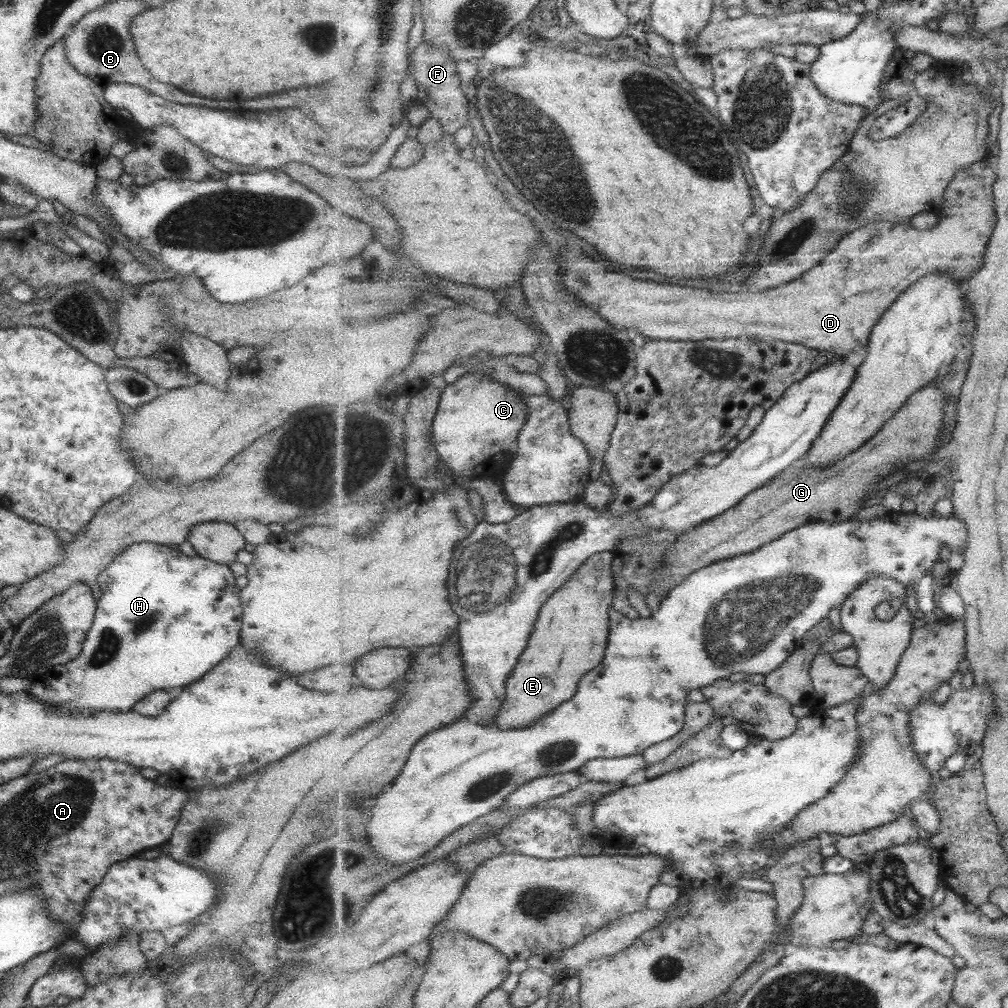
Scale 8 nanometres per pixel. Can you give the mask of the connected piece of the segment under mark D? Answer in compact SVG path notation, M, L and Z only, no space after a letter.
M983 159L978 163L973 163L970 167L964 168L959 171L949 183L947 194L945 196L946 203L950 206L950 209L945 205L945 211L940 212L940 221L935 228L919 230L909 223L893 223L889 221L877 221L866 225L857 225L852 228L845 236L841 238L840 242L836 244L836 247L827 258L825 258L812 270L805 272L805 275L801 276L801 279L791 281L776 287L773 289L763 290L762 292L755 292L754 290L724 290L723 294L713 294L707 290L697 290L697 288L685 288L685 286L669 286L669 284L655 284L655 282L645 282L645 280L635 280L631 276L623 276L623 274L617 274L617 272L605 272L605 264L599 264L599 262L591 262L583 252L577 252L577 250L571 250L567 248L563 254L563 268L561 268L559 274L561 274L561 282L565 285L567 291L575 295L575 299L579 300L579 303L583 307L589 307L593 311L597 311L603 319L609 321L615 328L627 328L638 330L641 334L645 335L649 340L671 340L671 341L701 341L706 339L712 340L726 340L735 339L747 334L751 339L756 340L781 340L784 342L793 342L795 344L803 344L811 349L817 349L818 351L827 351L829 354L834 354L835 357L840 358L857 358L864 354L864 351L868 348L868 344L871 340L873 327L876 326L879 320L884 316L885 312L889 311L889 308L896 302L896 299L909 289L909 286L913 286L915 282L921 280L923 276L927 276L929 273L942 272L947 273L947 276L953 276L955 280L959 281L960 285L963 285L965 281L970 280L975 271L984 266L985 253L988 250L989 241L992 239L992 234L996 228L998 216L996 213L996 204L994 199L994 184L998 180L998 174L996 170L991 168L991 164Z

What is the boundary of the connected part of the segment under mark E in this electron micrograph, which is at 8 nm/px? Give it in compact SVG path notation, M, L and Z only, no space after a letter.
M601 552L591 556L574 572L574 575L557 589L547 602L543 603L536 628L529 639L528 647L520 656L516 670L510 673L506 682L507 699L496 716L495 726L502 729L527 728L545 715L552 713L565 701L570 701L577 692L581 677L589 670L599 666L608 652L611 631L610 608L615 596L616 578L614 576L615 552Z

